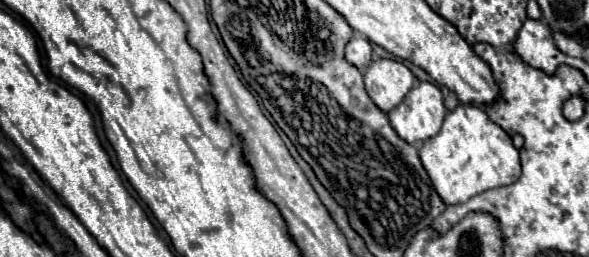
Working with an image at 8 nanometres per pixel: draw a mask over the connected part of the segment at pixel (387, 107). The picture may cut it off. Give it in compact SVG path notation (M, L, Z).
M374 59L364 73L364 83L376 107L388 113L414 87L414 75L400 61Z

